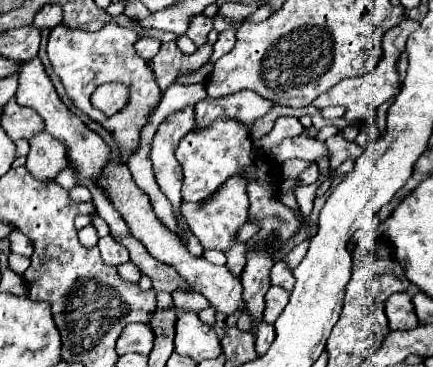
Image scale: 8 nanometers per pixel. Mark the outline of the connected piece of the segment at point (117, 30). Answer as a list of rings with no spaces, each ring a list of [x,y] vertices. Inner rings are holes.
[[[61,23],[51,31],[49,43],[47,43],[49,61],[53,65],[55,75],[63,81],[67,97],[73,101],[73,105],[77,109],[81,109],[85,115],[89,115],[95,123],[99,123],[103,129],[107,129],[113,135],[123,157],[129,157],[131,153],[135,153],[139,149],[141,129],[163,99],[163,91],[159,89],[159,85],[155,81],[149,61],[135,53],[133,45],[139,41],[140,37],[137,27],[121,27],[115,23],[107,23],[103,29],[93,31],[93,33],[81,31],[81,29],[71,29]],[[112,82],[129,84],[131,101],[125,111],[121,111],[113,117],[105,117],[103,113],[91,109],[89,95],[93,93],[93,87]]]

